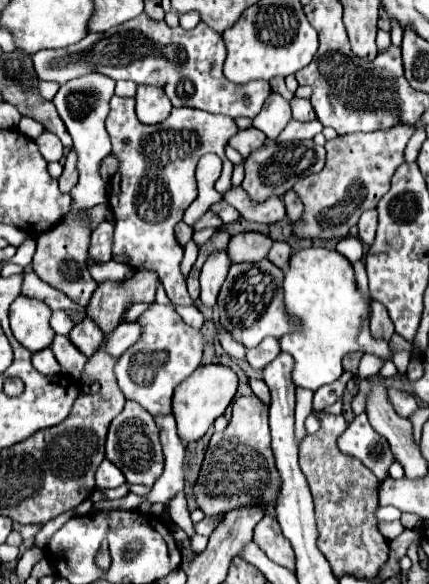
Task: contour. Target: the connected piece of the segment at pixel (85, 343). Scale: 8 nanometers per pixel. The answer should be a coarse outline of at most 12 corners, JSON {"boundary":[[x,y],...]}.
{"boundary":[[91,319],[69,333],[71,343],[91,357],[103,343],[103,333]]}

